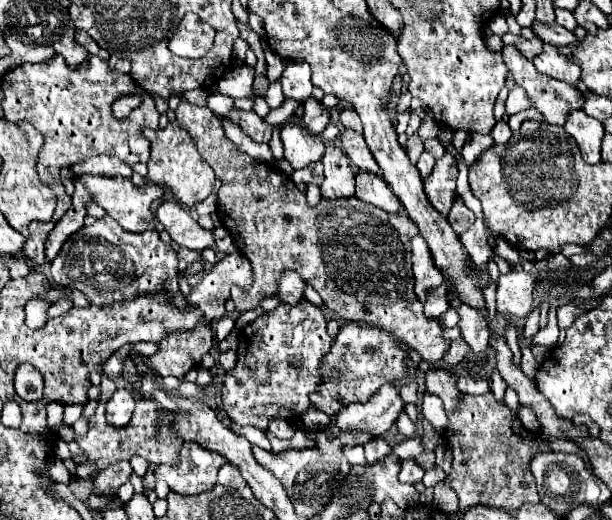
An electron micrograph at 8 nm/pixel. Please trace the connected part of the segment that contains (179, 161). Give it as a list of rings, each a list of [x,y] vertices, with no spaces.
[[[176,121],[168,123],[166,129],[158,129],[158,131],[144,129],[144,135],[152,143],[150,159],[148,159],[148,175],[146,175],[150,179],[150,183],[156,183],[156,185],[164,183],[170,189],[170,193],[174,195],[174,199],[190,209],[212,193],[214,171],[210,169],[210,165],[206,165],[206,161],[196,151],[190,135]]]

